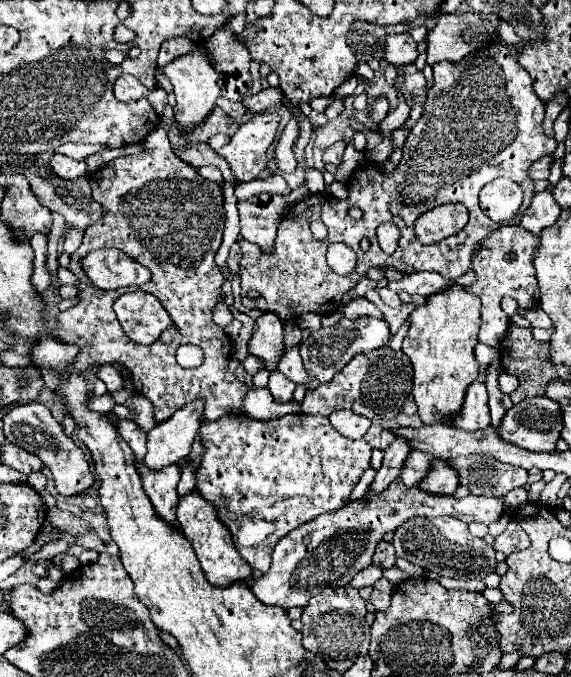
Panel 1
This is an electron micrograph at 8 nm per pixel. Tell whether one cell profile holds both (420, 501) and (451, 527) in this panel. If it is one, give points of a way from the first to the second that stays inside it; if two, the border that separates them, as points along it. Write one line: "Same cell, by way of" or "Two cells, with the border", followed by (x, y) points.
Two cells, with the border (394, 534), (399, 526), (406, 524), (407, 520), (416, 517), (452, 516), (461, 520), (461, 522), (468, 523)

